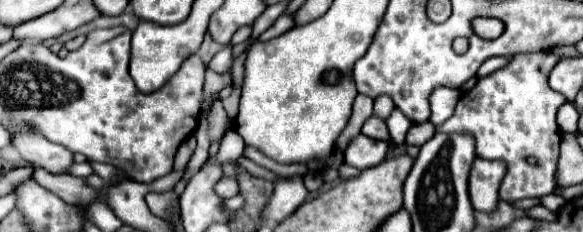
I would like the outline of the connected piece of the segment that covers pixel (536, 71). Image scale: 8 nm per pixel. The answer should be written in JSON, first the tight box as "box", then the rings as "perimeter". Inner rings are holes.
{"box":[437,50,565,202],"perimeter":[[[551,50],[543,52],[531,52],[531,54],[517,54],[511,58],[511,62],[489,74],[487,78],[481,78],[473,90],[465,92],[461,100],[457,102],[455,114],[445,120],[441,126],[437,126],[437,132],[469,132],[477,140],[477,156],[487,158],[487,160],[505,160],[507,162],[507,176],[503,178],[499,196],[505,202],[517,202],[523,198],[533,198],[533,196],[547,196],[555,190],[557,186],[557,158],[559,158],[559,142],[561,142],[561,132],[559,126],[555,124],[555,116],[561,104],[565,104],[565,98],[559,92],[553,92],[547,84],[549,72],[555,68],[555,64],[561,60],[561,54],[555,54]],[[535,156],[539,160],[537,166],[527,164],[527,158]]]}

